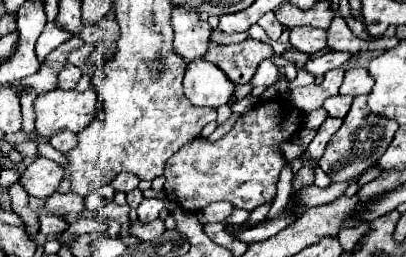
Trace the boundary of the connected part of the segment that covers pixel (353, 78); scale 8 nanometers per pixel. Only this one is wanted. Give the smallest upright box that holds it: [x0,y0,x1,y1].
[340,67,374,95]

